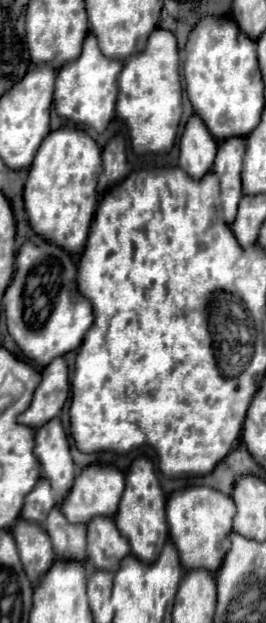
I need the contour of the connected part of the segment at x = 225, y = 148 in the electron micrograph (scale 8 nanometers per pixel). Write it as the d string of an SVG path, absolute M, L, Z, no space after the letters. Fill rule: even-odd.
M228 138L226 142L220 144L220 152L216 154L216 164L212 172L220 180L222 214L226 224L232 224L236 220L238 202L242 198L242 184L240 184L242 160L244 160L244 138Z

